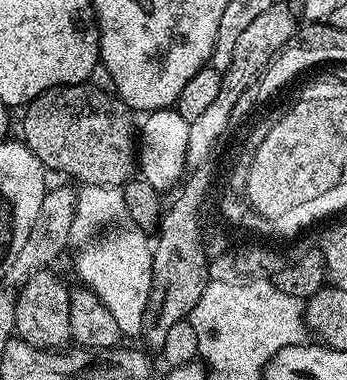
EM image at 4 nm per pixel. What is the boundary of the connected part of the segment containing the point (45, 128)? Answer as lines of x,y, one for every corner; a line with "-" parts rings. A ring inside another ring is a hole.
91,82
63,84
60,88
51,88
48,92
41,93
36,100
32,100
22,109
21,139
29,146
29,150
33,150
33,154
37,154
44,168
52,173
64,172
65,175
79,180
80,185
123,186
137,172
137,124
136,121
131,121
132,109
128,108
118,95
110,91
102,92
93,85

